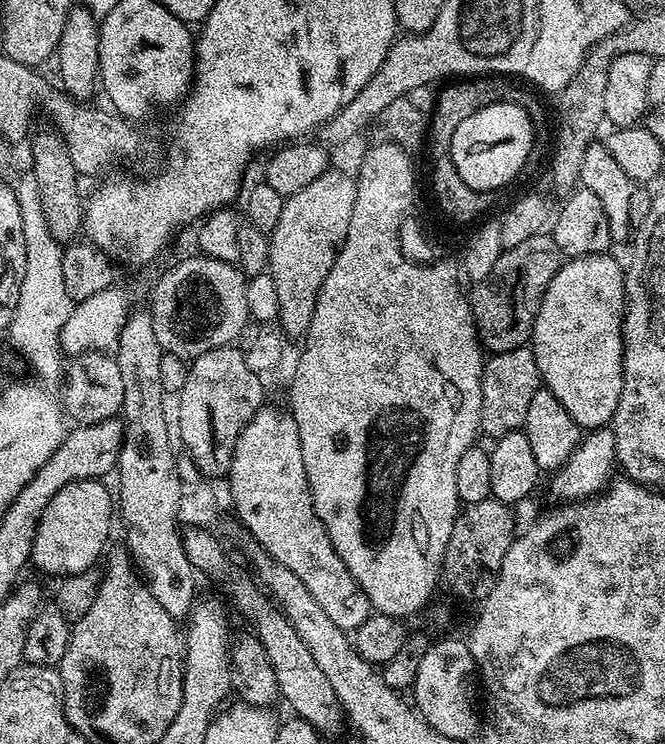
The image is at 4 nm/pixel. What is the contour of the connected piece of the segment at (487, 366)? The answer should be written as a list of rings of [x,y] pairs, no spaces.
[[[525,346],[489,355],[484,361],[484,369],[482,370],[481,433],[485,437],[488,435],[492,436],[491,438],[499,438],[511,432],[521,431],[526,422],[526,409],[530,407],[530,402],[534,399],[534,394],[540,387],[542,387],[540,371],[536,365],[536,359],[532,354],[531,347]]]

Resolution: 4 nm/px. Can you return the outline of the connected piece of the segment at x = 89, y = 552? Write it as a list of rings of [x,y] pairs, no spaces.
[[[75,480],[62,486],[62,490],[50,498],[50,506],[46,506],[36,524],[31,563],[55,578],[72,576],[93,567],[108,540],[112,516],[114,520],[114,496],[108,493],[104,482]]]

